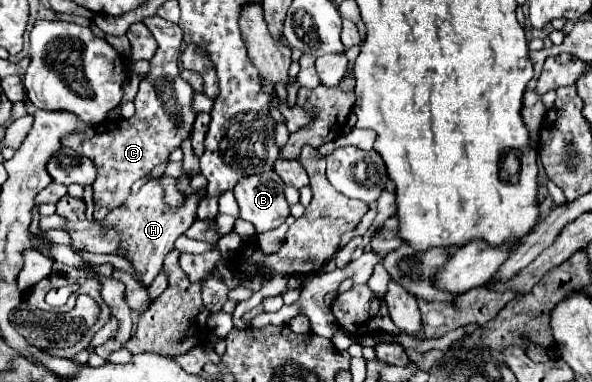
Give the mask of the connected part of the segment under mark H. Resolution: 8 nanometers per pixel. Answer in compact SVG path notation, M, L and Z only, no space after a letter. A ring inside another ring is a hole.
M150 179L140 187L136 195L130 195L120 207L112 209L100 221L88 221L84 201L69 194L62 197L62 201L58 201L56 215L66 219L66 225L62 229L70 235L72 239L70 247L74 251L120 255L132 265L140 283L148 287L154 281L154 277L160 273L166 253L174 249L174 241L194 223L198 203L200 199L192 195L184 199L184 205L180 209L168 209L164 203L164 191L160 183Z

